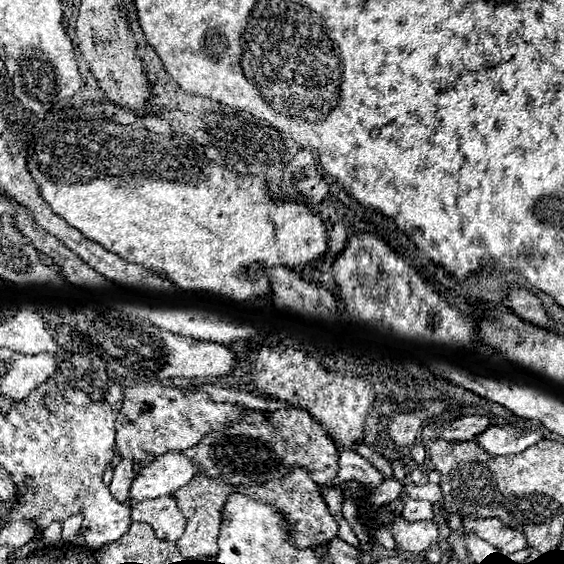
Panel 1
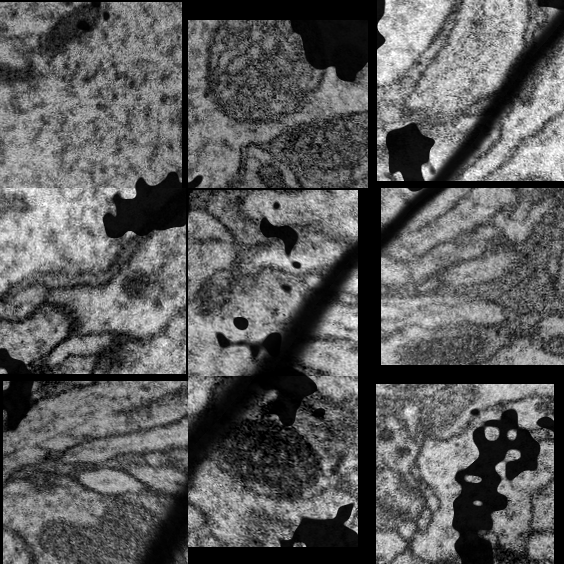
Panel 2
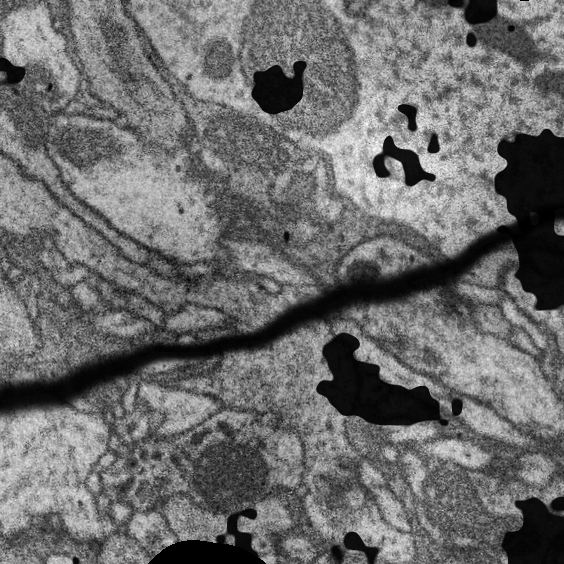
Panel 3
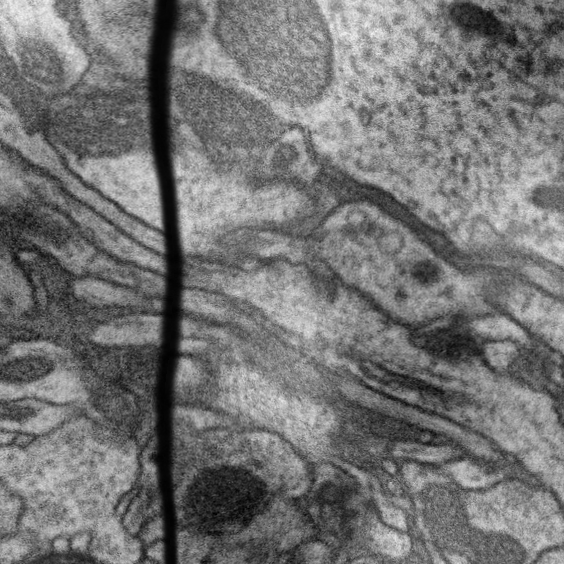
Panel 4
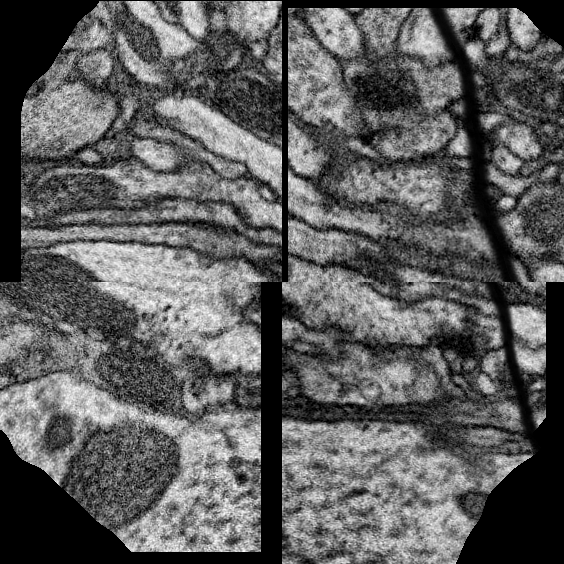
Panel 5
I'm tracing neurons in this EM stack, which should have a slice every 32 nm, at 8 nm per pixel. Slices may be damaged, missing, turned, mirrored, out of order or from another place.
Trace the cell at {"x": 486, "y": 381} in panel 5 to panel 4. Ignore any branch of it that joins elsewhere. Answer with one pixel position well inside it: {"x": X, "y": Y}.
{"x": 497, "y": 327}

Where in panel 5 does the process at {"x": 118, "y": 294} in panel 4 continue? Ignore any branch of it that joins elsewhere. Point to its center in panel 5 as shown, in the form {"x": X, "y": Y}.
{"x": 161, "y": 155}

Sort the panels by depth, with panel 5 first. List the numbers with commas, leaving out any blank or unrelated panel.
5, 1, 4, 2, 3

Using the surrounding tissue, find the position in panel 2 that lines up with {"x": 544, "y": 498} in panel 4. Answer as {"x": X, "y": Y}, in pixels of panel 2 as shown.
{"x": 18, "y": 484}

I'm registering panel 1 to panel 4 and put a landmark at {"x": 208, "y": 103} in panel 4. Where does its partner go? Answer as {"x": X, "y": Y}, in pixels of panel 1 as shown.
{"x": 231, "y": 131}

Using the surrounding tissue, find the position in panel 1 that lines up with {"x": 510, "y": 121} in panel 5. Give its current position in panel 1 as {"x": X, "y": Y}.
{"x": 402, "y": 547}

